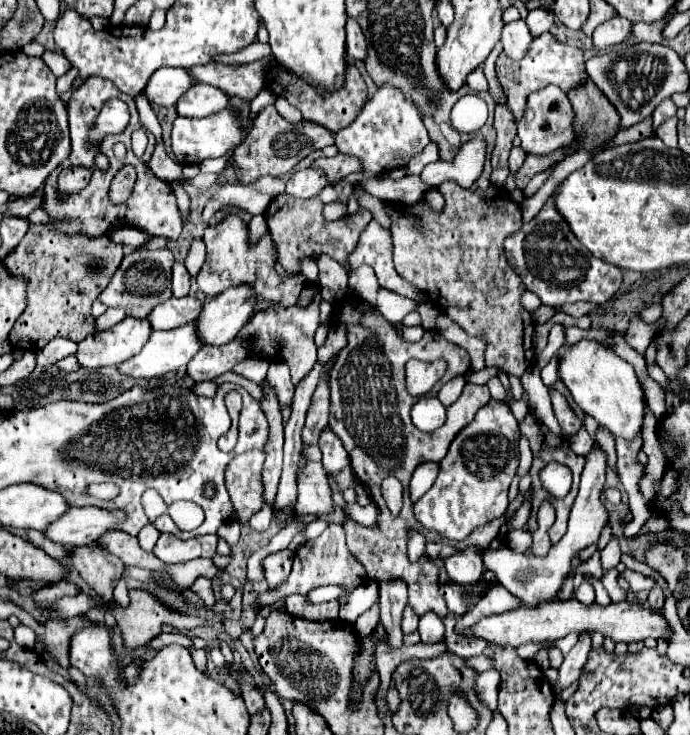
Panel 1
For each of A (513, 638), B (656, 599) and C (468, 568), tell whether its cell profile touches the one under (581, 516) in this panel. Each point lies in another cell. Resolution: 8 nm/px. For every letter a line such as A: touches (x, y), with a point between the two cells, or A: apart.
A: touches (536, 606)
B: apart
C: touches (482, 560)

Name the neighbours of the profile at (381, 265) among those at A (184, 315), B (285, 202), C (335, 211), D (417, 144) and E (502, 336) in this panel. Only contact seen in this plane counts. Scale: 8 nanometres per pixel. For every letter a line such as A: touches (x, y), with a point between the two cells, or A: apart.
A: apart
B: touches (357, 243)
C: apart
D: apart
E: touches (401, 275)

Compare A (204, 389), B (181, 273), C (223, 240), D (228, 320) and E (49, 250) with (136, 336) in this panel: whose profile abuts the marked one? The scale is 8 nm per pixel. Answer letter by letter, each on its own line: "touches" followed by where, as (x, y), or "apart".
A: apart
B: apart
C: apart
D: apart
E: touches (86, 336)

